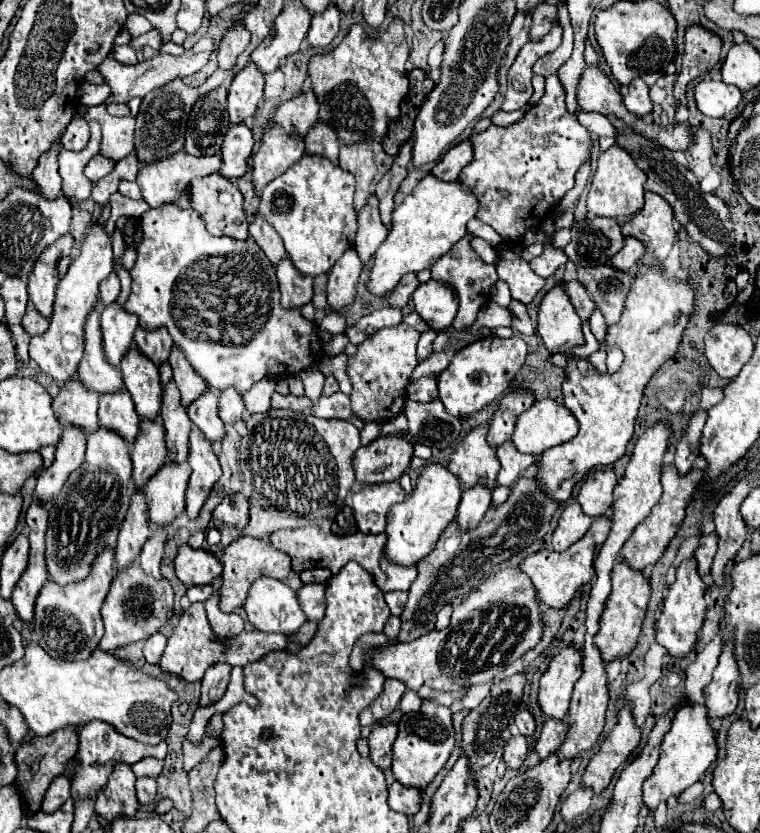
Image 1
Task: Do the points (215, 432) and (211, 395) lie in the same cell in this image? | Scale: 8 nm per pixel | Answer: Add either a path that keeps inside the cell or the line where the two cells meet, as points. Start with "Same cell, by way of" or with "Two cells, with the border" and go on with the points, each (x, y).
Same cell, by way of (212, 414)

